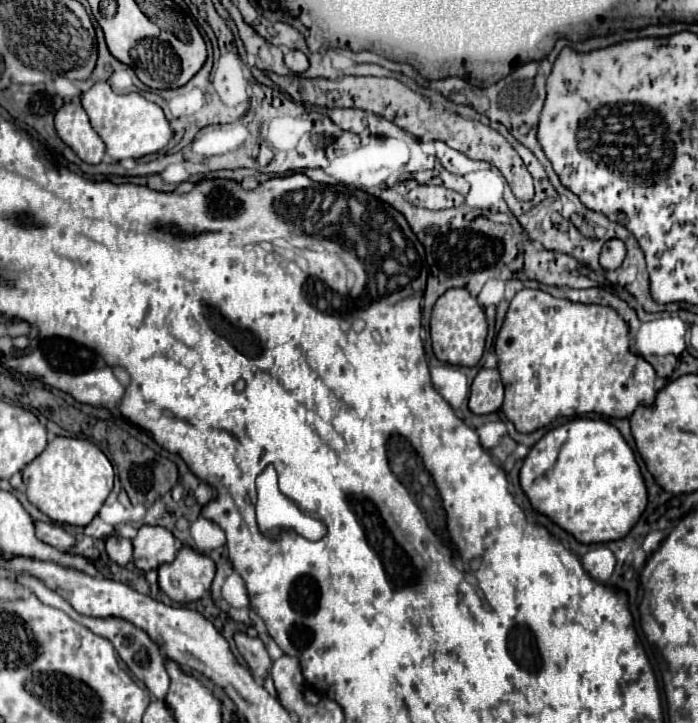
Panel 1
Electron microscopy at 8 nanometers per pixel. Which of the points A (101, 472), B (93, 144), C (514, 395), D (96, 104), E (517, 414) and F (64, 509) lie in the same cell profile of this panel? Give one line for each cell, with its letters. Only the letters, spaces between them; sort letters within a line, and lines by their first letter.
A F
B
C E
D

